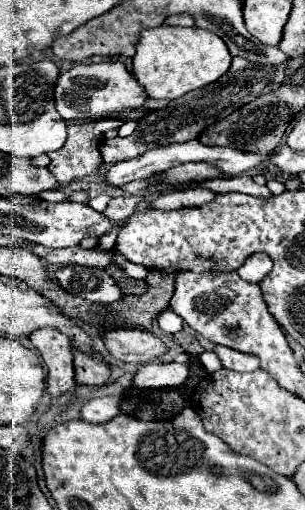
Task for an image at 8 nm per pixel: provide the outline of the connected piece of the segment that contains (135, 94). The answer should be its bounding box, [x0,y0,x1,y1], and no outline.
[55,61,145,121]

